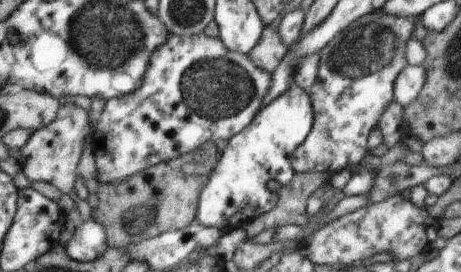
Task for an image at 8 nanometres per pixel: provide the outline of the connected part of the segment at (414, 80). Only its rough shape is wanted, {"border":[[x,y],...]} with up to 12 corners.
{"border":[[408,64],[396,77],[393,100],[406,109],[426,85],[423,65]]}

